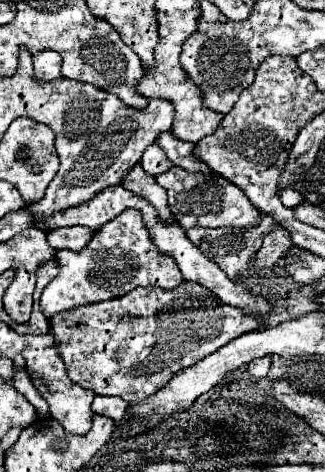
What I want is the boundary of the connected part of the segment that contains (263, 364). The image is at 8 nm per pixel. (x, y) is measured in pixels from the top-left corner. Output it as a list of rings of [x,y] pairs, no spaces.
[[[260,357],[260,359],[254,359],[252,361],[252,375],[254,377],[266,377],[268,369],[270,369],[270,357]]]

